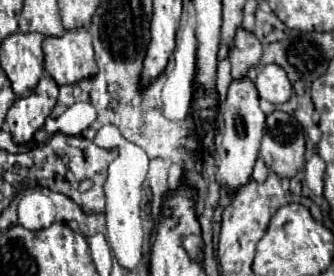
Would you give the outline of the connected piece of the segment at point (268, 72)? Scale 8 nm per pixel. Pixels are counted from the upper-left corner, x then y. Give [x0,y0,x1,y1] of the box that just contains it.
[256,64,292,104]

